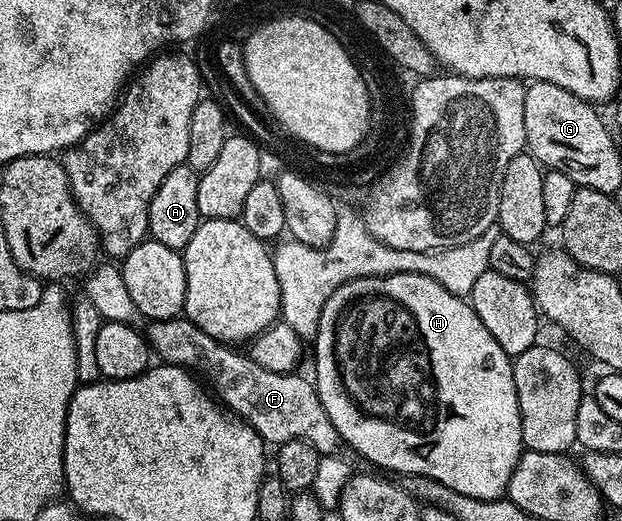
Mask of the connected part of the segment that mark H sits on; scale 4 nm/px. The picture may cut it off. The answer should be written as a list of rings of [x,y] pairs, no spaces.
[[[398,272],[377,278],[351,278],[332,293],[330,300],[326,300],[320,313],[320,322],[316,325],[314,341],[316,341],[314,385],[322,400],[322,408],[326,408],[330,424],[338,428],[338,436],[345,447],[357,450],[366,461],[381,466],[376,468],[396,476],[402,474],[430,476],[430,480],[438,480],[438,484],[446,484],[446,488],[454,488],[454,492],[462,492],[462,496],[478,500],[494,502],[505,497],[510,476],[518,464],[520,455],[525,451],[518,392],[514,388],[513,359],[506,352],[502,352],[502,348],[498,348],[498,340],[494,340],[494,336],[486,332],[486,324],[478,320],[471,305],[461,295],[446,292],[446,288],[438,284],[438,280],[414,272]]]

